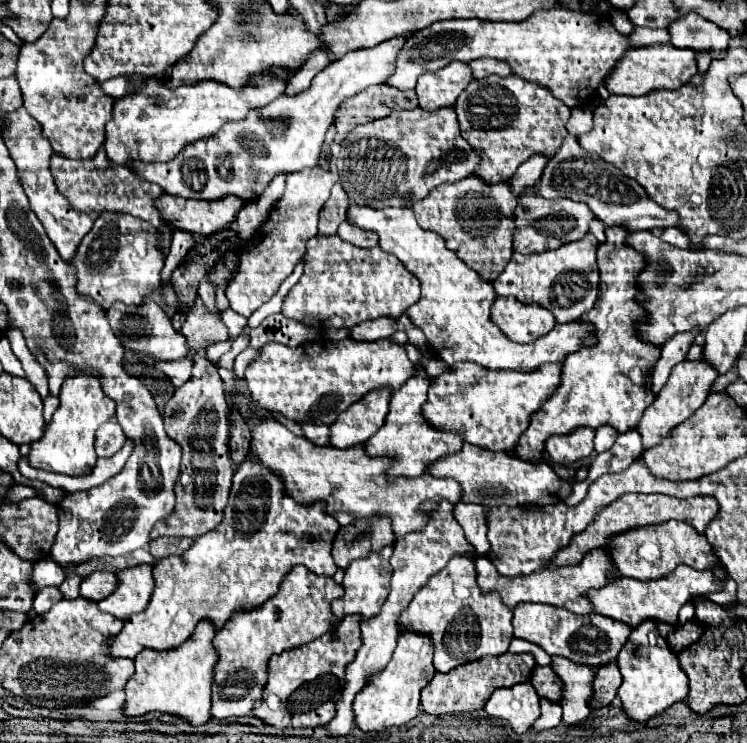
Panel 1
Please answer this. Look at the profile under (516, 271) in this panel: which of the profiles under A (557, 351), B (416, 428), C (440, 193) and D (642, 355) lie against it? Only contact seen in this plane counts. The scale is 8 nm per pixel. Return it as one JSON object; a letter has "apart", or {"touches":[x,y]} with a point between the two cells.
{"A":{"touches":[567,322]},"B":"apart","C":{"touches":[504,269]},"D":{"touches":[598,282]}}

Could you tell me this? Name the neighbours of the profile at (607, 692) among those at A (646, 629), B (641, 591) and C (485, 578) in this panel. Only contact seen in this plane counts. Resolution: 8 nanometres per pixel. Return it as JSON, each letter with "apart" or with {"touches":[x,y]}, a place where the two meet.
{"A":{"touches":[621,678]},"B":"apart","C":"apart"}

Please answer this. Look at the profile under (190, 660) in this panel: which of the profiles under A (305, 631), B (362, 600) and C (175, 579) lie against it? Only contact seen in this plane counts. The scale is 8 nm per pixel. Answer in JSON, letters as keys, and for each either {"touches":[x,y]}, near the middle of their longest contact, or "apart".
{"A":{"touches":[212,674]},"B":"apart","C":{"touches":[182,643]}}

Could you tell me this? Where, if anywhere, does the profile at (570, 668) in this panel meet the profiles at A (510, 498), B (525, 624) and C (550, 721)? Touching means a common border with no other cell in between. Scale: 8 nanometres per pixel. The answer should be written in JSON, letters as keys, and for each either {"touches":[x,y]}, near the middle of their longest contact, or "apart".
{"A":"apart","B":{"touches":[571,660]},"C":{"touches":[561,713]}}

